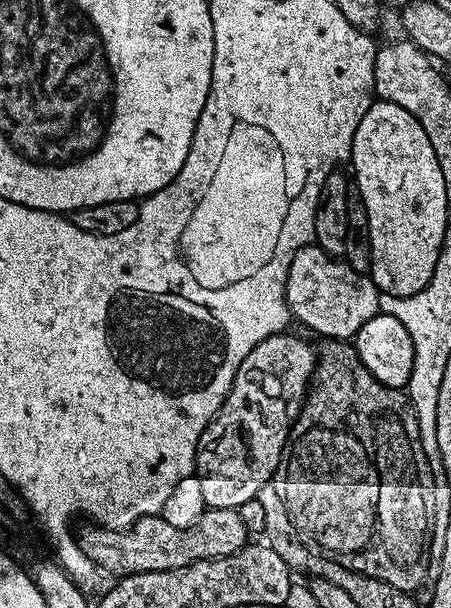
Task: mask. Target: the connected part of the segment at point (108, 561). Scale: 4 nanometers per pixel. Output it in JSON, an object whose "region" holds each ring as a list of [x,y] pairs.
{"region":[[[205,508],[200,521],[190,527],[174,527],[166,523],[162,515],[138,519],[129,529],[106,529],[95,523],[85,525],[88,526],[78,533],[80,550],[101,571],[108,575],[113,573],[116,579],[135,573],[174,571],[190,563],[234,555],[250,541],[239,509]]]}

